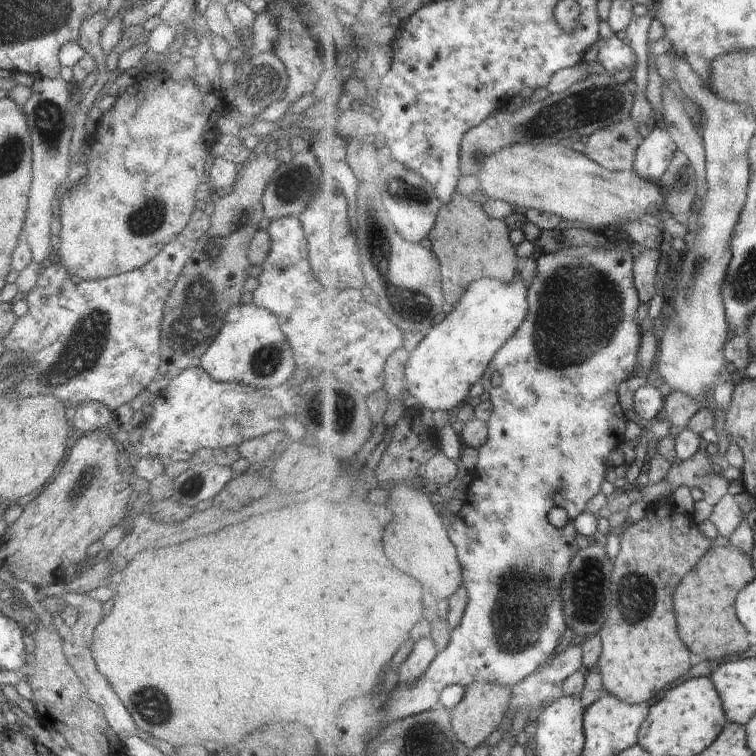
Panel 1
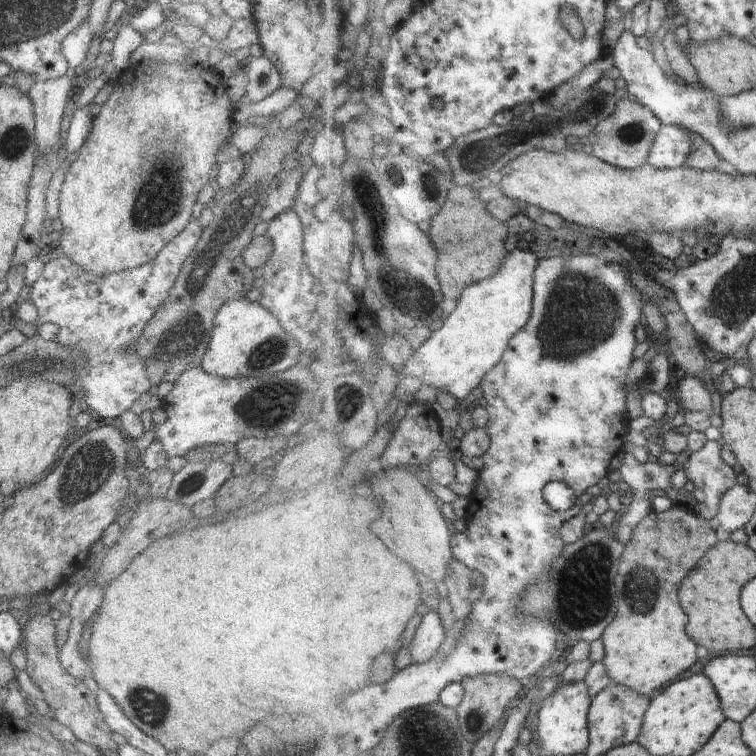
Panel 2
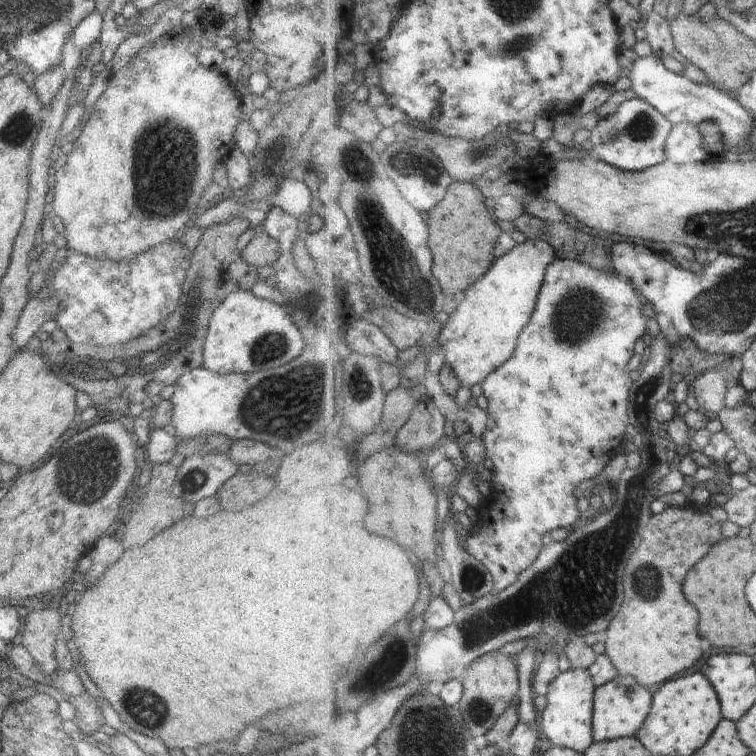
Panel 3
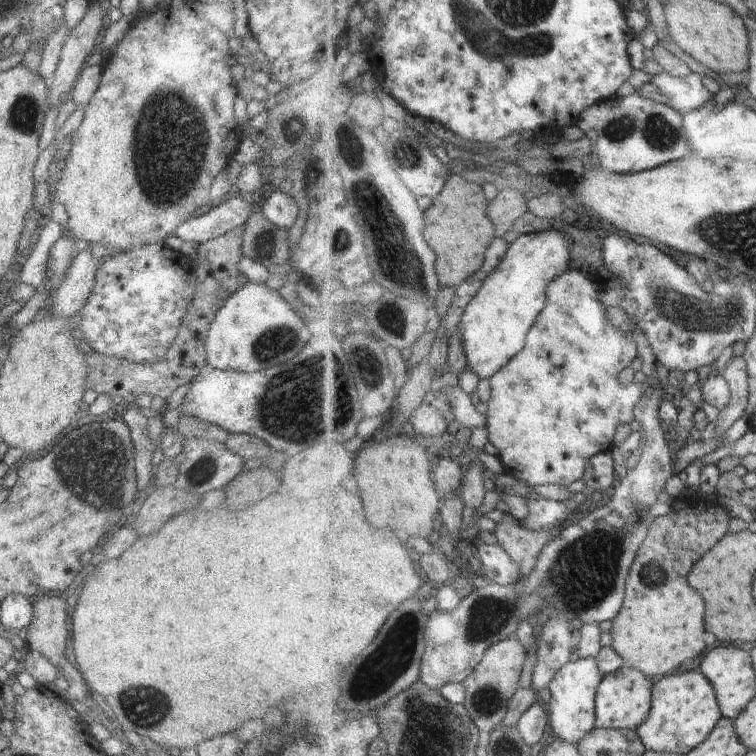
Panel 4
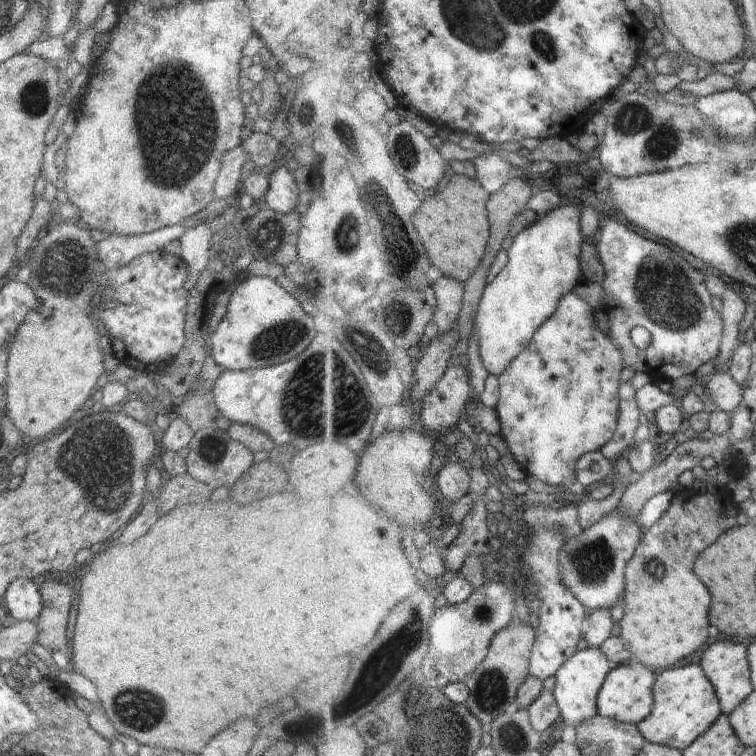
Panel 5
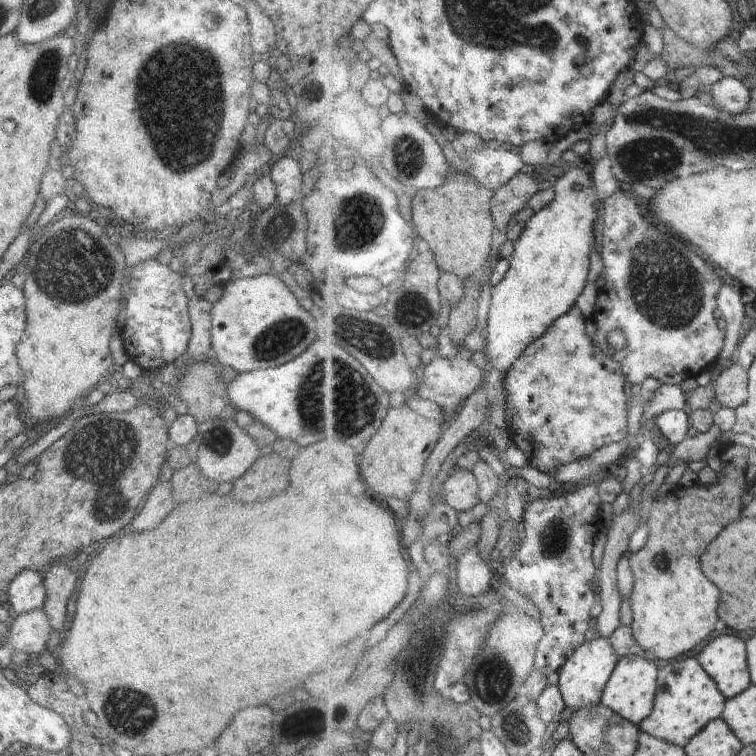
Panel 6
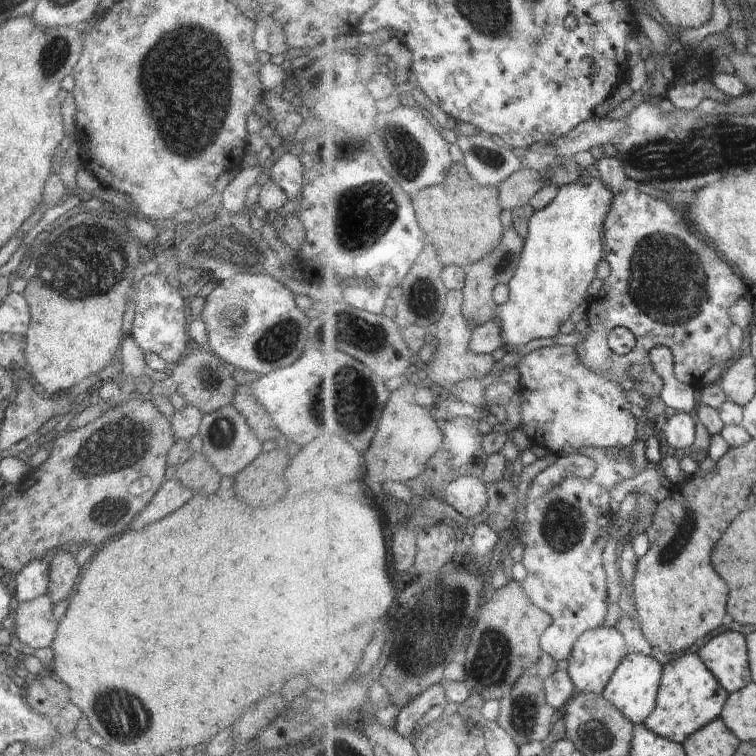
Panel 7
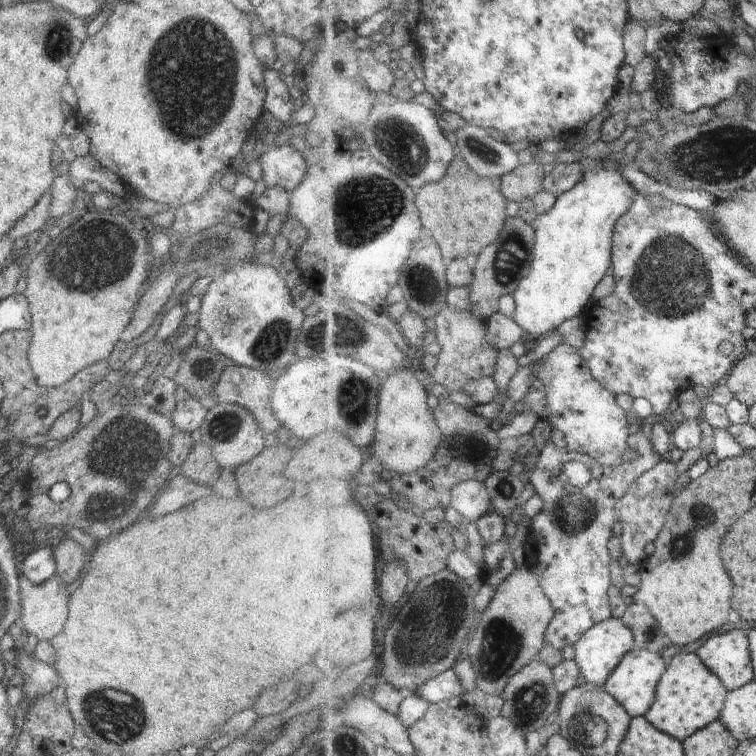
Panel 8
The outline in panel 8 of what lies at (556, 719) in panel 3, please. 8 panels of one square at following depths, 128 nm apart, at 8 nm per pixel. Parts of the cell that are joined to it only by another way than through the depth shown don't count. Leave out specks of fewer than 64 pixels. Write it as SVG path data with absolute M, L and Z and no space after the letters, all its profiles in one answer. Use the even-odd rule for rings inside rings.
M610 617L608 620L591 628L574 647L577 652L578 664L581 668L583 681L597 685L605 685L610 675L617 670L625 656L637 646L633 629L623 618Z

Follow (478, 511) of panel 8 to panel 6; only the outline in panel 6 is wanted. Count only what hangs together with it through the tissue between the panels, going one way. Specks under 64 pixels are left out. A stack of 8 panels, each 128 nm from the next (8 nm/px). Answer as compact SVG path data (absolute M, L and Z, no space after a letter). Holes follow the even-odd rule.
M469 469L456 472L456 476L446 482L444 491L447 502L458 511L472 510L482 500L478 479Z

